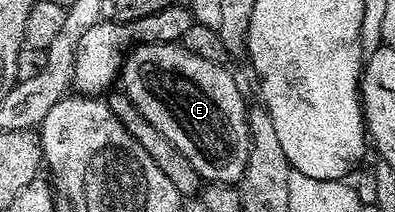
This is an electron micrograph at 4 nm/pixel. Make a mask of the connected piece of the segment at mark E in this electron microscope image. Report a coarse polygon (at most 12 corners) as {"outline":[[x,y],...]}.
{"outline":[[142,44],[122,88],[201,181],[244,177],[249,105],[224,64]]}

